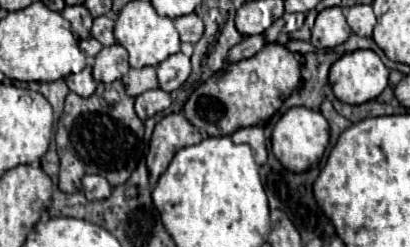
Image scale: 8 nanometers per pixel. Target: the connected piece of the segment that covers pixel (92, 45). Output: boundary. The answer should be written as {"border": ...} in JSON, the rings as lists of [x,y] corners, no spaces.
{"border":[[[93,37],[81,39],[81,41],[79,41],[79,47],[81,47],[81,51],[83,51],[89,59],[93,59],[93,57],[103,49],[103,45],[101,45],[97,39],[93,39]]]}

